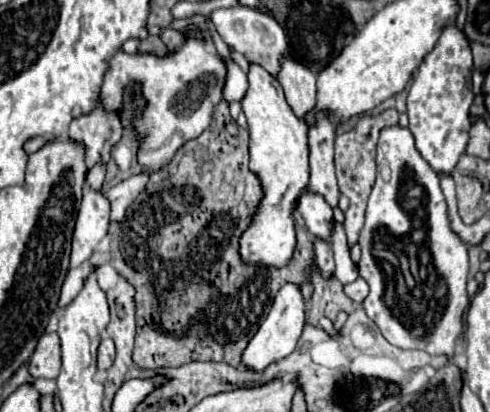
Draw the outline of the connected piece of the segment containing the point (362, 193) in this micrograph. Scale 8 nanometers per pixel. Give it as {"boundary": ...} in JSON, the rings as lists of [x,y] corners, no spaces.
{"boundary":[[[387,109],[379,115],[361,115],[355,123],[355,127],[349,133],[341,133],[335,137],[335,173],[337,173],[337,181],[339,181],[339,189],[343,195],[349,197],[351,205],[345,211],[345,233],[347,233],[347,241],[349,247],[353,247],[357,243],[357,237],[363,229],[363,221],[365,221],[365,209],[367,209],[367,199],[371,193],[377,176],[376,165],[376,148],[379,141],[379,133],[385,127],[391,127],[399,121],[399,113],[397,109]]]}

